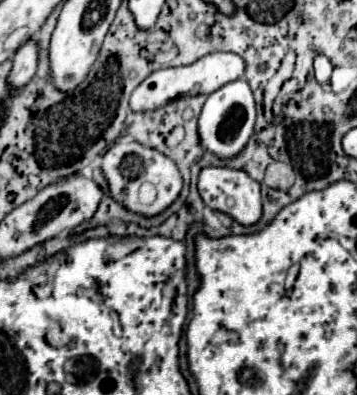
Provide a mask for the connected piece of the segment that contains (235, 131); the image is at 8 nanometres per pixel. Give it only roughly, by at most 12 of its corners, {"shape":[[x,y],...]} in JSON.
{"shape":[[245,81],[211,93],[199,143],[219,159],[253,135],[255,99]]}

